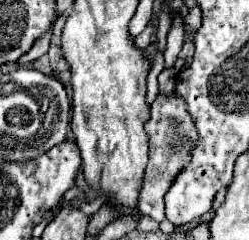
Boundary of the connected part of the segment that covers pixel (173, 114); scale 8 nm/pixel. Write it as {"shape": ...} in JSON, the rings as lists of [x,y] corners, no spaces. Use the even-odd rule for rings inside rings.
{"shape":[[[159,95],[151,107],[151,117],[147,121],[147,137],[149,137],[149,161],[145,167],[145,177],[143,177],[143,187],[141,195],[137,201],[137,211],[141,215],[153,217],[157,223],[165,219],[165,205],[163,205],[163,195],[171,187],[175,175],[189,163],[189,151],[197,139],[197,131],[193,127],[193,121],[185,109],[185,103],[175,97],[175,95]]]}

